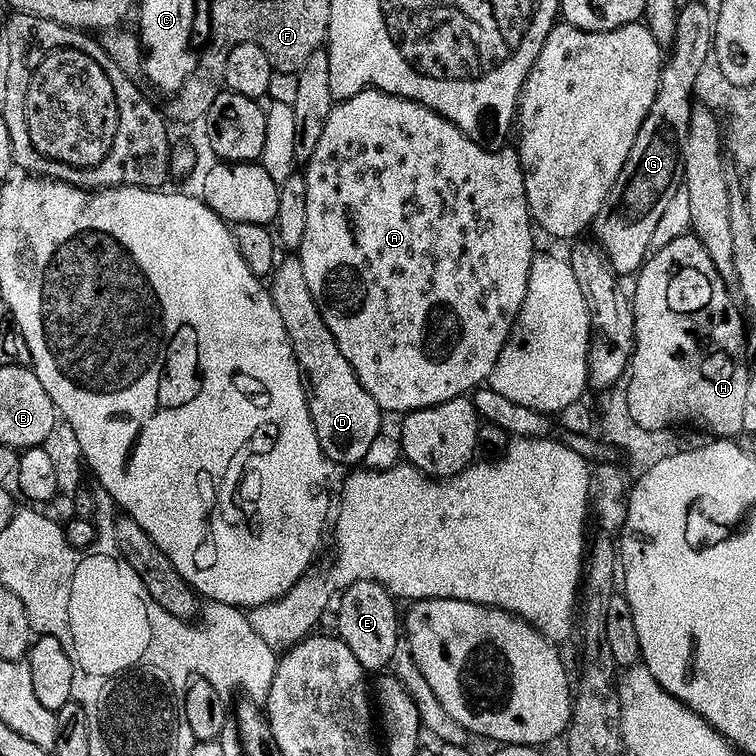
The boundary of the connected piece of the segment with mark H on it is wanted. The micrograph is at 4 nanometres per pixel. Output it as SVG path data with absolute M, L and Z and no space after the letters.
M691 234L670 242L670 246L659 249L645 263L635 277L634 283L636 283L636 296L634 292L632 309L636 315L636 350L632 354L630 371L627 375L630 380L630 413L634 422L638 426L642 426L642 429L654 432L675 429L676 424L693 424L694 427L701 428L704 432L713 432L713 437L716 438L739 437L744 431L744 423L746 422L746 386L750 375L750 369L744 365L744 324L746 325L746 320L741 309L739 307L736 309L732 305L733 293L725 286L714 262L710 262L710 254L706 254L702 242L698 242Z

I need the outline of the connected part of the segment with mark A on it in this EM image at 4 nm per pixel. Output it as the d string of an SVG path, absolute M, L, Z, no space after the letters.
M375 90L359 92L354 98L337 103L326 122L326 130L322 130L318 150L314 150L312 160L306 166L306 238L302 238L298 259L302 262L302 270L306 270L310 294L314 294L314 302L330 334L334 334L346 362L350 362L364 389L385 414L421 412L423 408L433 408L472 394L483 380L485 383L491 377L506 342L512 337L512 329L528 293L532 257L537 255L538 248L532 237L534 221L528 210L524 168L520 165L519 155L508 151L489 152L470 137L463 136L437 112L415 104L413 100L387 96Z

